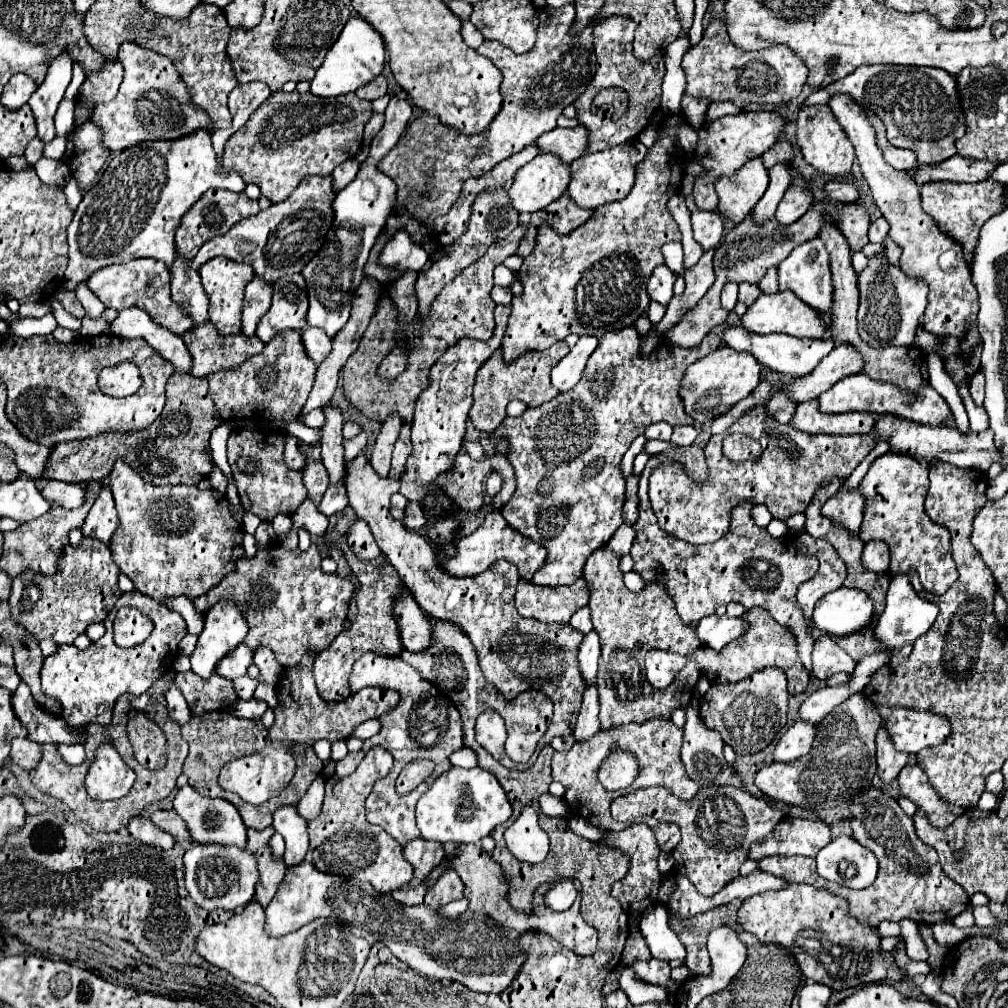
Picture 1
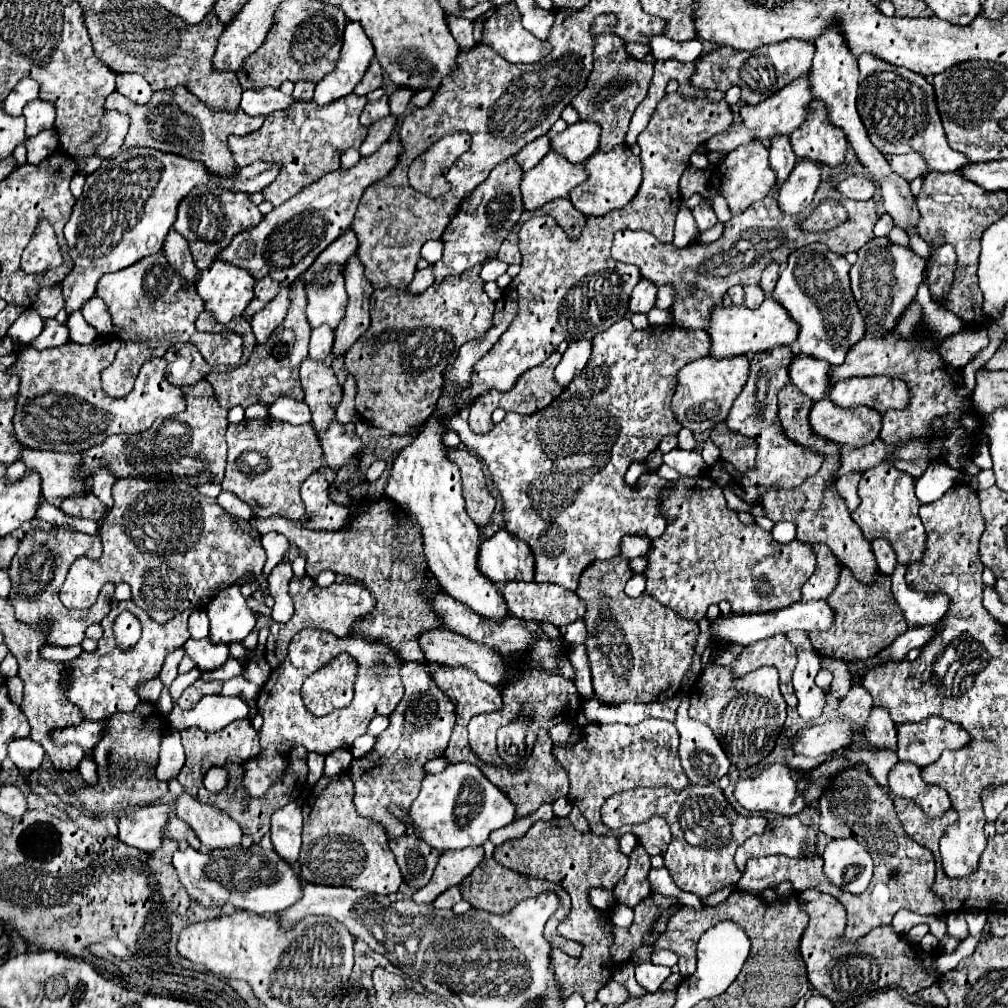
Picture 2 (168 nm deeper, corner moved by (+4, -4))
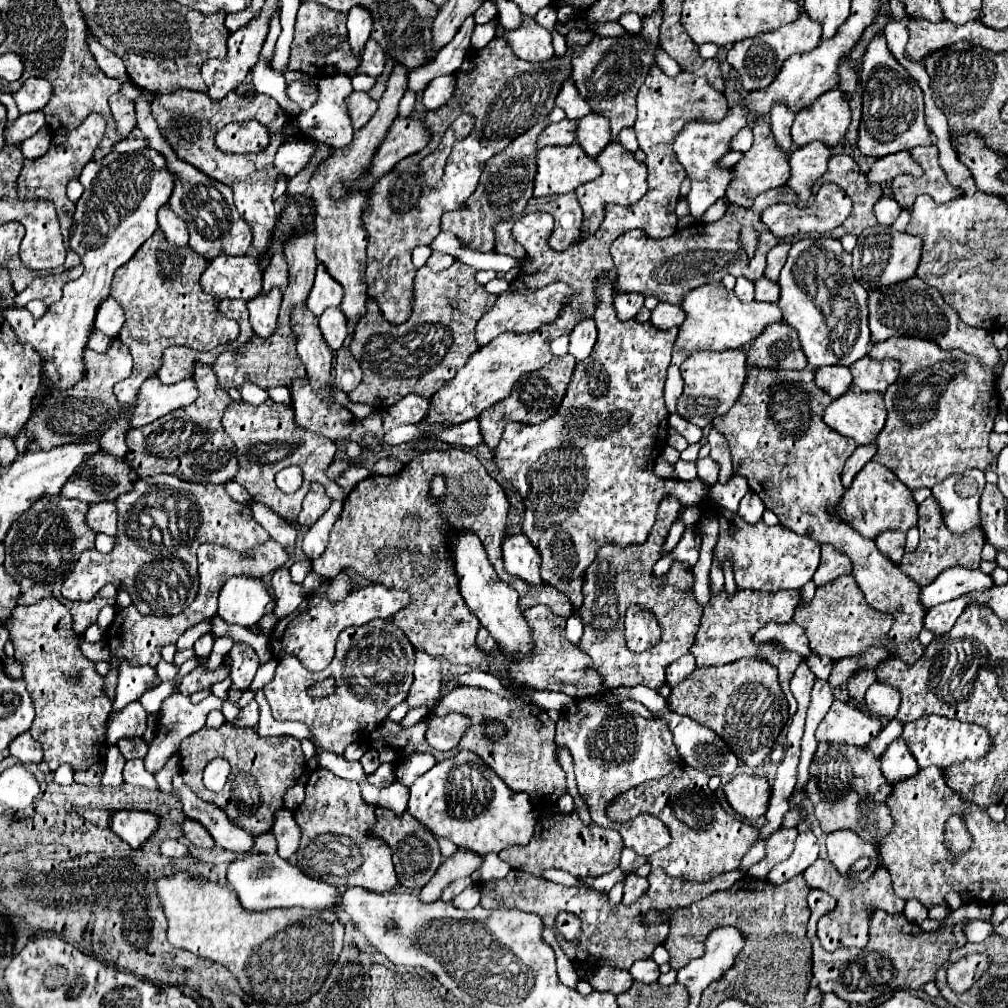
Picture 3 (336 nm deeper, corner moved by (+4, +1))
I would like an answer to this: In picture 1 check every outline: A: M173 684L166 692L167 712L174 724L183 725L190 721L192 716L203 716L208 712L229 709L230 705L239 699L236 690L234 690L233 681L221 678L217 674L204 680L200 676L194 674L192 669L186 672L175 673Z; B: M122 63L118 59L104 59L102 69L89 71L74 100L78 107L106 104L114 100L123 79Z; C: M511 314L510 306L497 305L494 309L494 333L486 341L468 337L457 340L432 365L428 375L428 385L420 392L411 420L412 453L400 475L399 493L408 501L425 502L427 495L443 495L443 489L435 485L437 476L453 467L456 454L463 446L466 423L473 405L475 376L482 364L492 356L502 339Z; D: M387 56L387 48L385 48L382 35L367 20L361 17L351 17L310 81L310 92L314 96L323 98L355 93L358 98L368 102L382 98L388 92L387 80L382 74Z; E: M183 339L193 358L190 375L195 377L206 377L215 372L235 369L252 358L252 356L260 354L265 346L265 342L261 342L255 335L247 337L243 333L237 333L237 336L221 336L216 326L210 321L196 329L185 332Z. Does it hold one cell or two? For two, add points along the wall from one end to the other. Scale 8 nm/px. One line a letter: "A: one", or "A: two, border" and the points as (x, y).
A: two, border (174, 681), (183, 698), (192, 715)
B: one
C: one
D: two, border (382, 75), (377, 75), (368, 83), (362, 85), (355, 93)
E: one

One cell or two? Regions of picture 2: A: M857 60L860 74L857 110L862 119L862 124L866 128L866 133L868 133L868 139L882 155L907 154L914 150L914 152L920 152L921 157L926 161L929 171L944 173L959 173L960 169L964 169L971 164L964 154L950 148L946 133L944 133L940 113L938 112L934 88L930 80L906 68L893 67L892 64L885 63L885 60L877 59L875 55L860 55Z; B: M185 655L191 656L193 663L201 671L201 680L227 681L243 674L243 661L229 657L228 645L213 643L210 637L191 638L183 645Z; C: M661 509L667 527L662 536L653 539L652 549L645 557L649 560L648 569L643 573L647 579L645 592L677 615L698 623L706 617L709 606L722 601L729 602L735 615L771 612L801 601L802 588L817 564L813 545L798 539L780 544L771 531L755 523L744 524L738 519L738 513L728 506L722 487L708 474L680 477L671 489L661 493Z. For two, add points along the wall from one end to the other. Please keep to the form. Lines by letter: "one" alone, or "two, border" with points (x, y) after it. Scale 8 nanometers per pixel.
A: one
B: two, border (228, 656), (214, 670), (203, 669), (201, 671)
C: one

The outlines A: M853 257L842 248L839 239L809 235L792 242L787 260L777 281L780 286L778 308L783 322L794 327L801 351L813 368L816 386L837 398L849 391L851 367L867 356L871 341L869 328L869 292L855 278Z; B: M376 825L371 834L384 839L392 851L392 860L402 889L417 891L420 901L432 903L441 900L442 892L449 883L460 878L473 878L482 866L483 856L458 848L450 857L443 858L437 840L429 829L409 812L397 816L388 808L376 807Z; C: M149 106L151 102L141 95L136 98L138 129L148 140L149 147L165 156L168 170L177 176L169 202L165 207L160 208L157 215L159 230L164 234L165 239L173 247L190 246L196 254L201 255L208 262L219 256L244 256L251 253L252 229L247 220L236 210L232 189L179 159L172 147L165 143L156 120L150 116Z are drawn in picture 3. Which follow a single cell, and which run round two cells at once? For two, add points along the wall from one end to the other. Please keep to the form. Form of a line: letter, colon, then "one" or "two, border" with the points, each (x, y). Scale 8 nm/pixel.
A: two, border (848, 367), (832, 364), (813, 368)
B: two, border (443, 858), (435, 872), (418, 892)
C: two, border (167, 204), (186, 224), (189, 245)

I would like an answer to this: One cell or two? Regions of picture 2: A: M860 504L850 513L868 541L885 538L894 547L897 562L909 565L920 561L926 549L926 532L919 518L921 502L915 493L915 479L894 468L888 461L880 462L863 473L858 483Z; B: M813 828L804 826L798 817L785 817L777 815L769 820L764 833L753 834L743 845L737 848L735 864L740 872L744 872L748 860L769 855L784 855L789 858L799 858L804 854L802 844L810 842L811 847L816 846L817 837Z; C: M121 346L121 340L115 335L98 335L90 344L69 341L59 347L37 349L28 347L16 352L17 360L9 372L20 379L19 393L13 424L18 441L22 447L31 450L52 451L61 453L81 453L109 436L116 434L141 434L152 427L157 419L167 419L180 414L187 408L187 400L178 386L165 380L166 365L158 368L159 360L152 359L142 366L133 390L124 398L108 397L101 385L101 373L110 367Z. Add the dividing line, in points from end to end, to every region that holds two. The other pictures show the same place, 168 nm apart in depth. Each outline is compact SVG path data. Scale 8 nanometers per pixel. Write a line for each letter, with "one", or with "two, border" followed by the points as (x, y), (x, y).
A: one
B: one
C: one

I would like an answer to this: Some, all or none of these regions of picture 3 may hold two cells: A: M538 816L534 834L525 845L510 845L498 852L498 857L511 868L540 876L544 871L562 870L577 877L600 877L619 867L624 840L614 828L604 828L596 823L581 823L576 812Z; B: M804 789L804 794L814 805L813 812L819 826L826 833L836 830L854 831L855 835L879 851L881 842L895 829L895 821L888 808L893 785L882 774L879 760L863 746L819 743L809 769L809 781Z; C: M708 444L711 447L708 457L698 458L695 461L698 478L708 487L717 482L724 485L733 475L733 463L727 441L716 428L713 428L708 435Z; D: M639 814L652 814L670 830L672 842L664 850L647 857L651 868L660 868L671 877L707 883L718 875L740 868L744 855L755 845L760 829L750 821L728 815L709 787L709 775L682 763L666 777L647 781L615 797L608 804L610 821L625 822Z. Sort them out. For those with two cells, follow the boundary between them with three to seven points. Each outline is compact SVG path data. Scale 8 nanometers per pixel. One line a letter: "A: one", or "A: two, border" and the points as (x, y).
A: one
B: one
C: two, border (709, 455), (717, 464), (719, 470), (717, 473), (718, 481)
D: one

